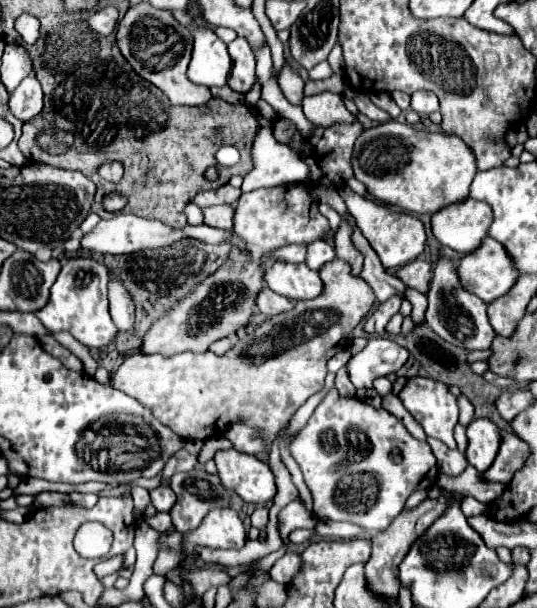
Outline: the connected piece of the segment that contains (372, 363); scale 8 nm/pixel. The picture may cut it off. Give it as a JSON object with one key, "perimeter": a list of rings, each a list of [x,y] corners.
{"perimeter":[[[369,339],[367,347],[349,359],[345,369],[357,389],[371,389],[377,377],[395,373],[405,365],[407,357],[407,349],[391,339]]]}

